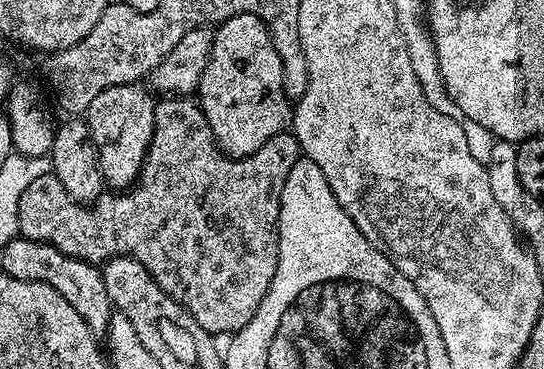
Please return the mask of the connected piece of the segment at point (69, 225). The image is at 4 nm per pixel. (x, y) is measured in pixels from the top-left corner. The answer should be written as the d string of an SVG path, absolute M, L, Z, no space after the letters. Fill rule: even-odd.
M165 97L155 106L155 121L153 122L153 136L151 143L145 154L145 160L141 166L141 174L137 176L137 182L128 189L118 190L116 193L103 193L97 198L97 202L90 205L88 203L77 203L67 189L59 182L59 177L47 174L43 177L35 177L31 185L27 185L23 197L19 197L19 235L22 239L39 241L67 253L67 257L75 257L79 261L87 261L94 265L104 265L110 259L116 259L119 255L127 255L129 258L139 261L151 273L151 277L158 285L173 299L184 305L195 317L199 325L214 337L232 336L234 333L242 331L255 317L255 309L267 297L267 289L271 289L271 281L275 277L275 269L279 261L279 233L277 232L277 222L279 221L279 205L281 204L281 190L287 181L287 173L291 173L291 165L302 158L301 147L297 144L297 138L291 133L282 133L271 137L264 143L254 155L245 155L241 159L235 159L232 155L226 155L213 139L213 130L207 121L207 117L201 112L200 102L193 97Z

